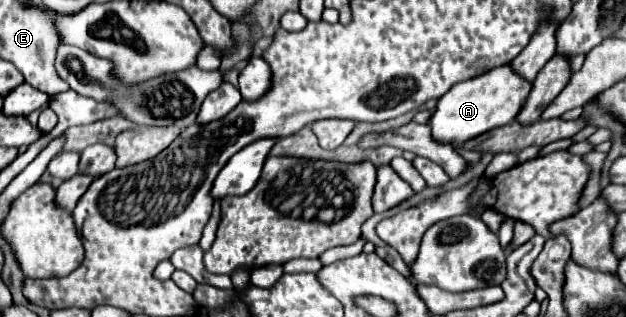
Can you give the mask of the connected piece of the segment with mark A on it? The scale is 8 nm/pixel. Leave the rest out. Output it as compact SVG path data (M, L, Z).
M511 65L495 67L475 79L453 85L437 103L437 109L429 121L433 139L439 143L465 143L485 131L511 123L519 115L531 87L533 83L515 73Z

